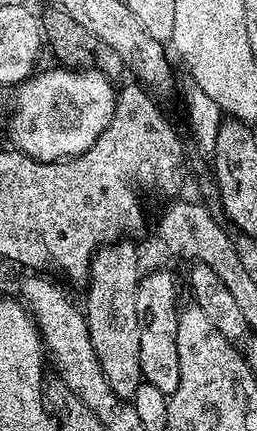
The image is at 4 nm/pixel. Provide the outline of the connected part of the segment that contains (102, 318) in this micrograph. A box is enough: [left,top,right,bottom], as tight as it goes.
[82,240,142,400]

